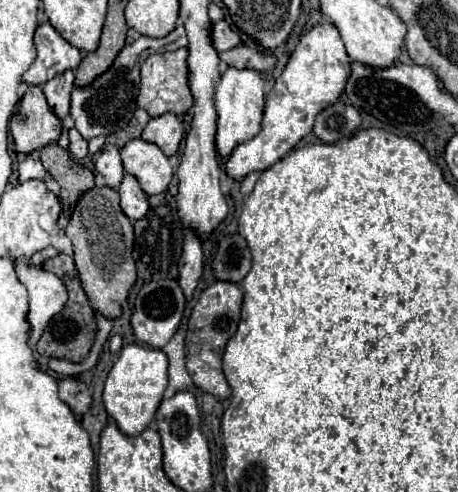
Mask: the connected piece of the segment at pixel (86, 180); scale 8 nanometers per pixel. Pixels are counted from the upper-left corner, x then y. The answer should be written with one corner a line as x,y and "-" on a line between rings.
48,144
40,150
40,158
50,176
60,184
60,200
66,214
70,214
78,202
78,198
94,186
94,174
72,162
68,150
58,144

